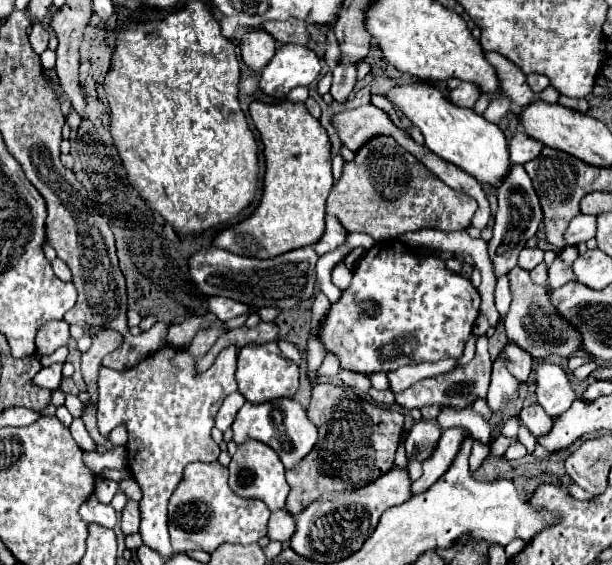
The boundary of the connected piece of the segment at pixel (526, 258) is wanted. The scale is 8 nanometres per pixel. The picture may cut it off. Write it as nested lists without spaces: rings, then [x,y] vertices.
[[[534,247],[534,249],[522,249],[520,255],[518,255],[518,267],[530,271],[530,269],[534,269],[542,259],[544,259],[544,253],[542,253],[538,247]]]

